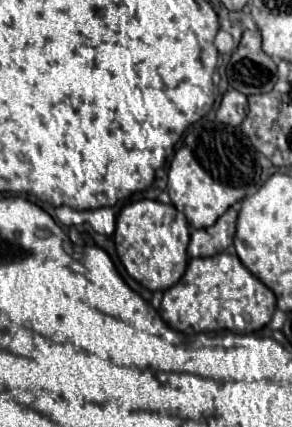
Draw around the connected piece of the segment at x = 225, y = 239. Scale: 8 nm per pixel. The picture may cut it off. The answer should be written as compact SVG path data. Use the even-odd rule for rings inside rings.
M229 208L213 226L193 230L187 248L189 256L191 258L213 256L229 250L235 236L235 222L237 222L237 212L235 208Z

